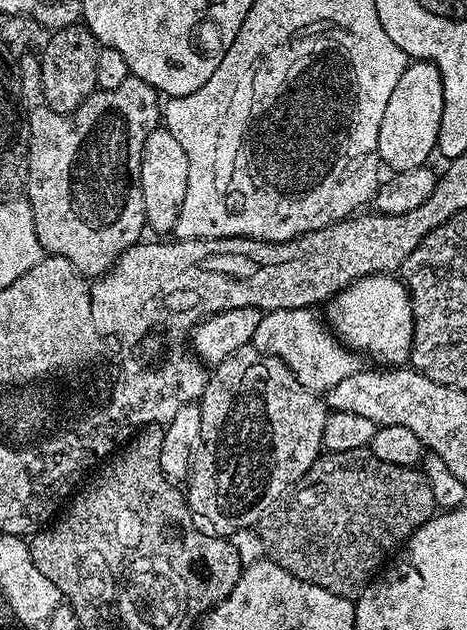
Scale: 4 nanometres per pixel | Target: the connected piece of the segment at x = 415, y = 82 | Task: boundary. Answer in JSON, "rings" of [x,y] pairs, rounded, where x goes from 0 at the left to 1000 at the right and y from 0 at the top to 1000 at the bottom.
{"rings":[[[889,94],[872,105],[872,111],[850,125],[850,138],[842,138],[842,151],[833,151],[833,163],[824,170],[824,183],[816,190],[814,213],[807,217],[812,233],[812,252],[822,263],[837,271],[857,275],[891,268],[921,257],[925,243],[934,241],[940,227],[940,203],[944,202],[944,183],[949,181],[949,122],[938,106],[923,98]]]}

